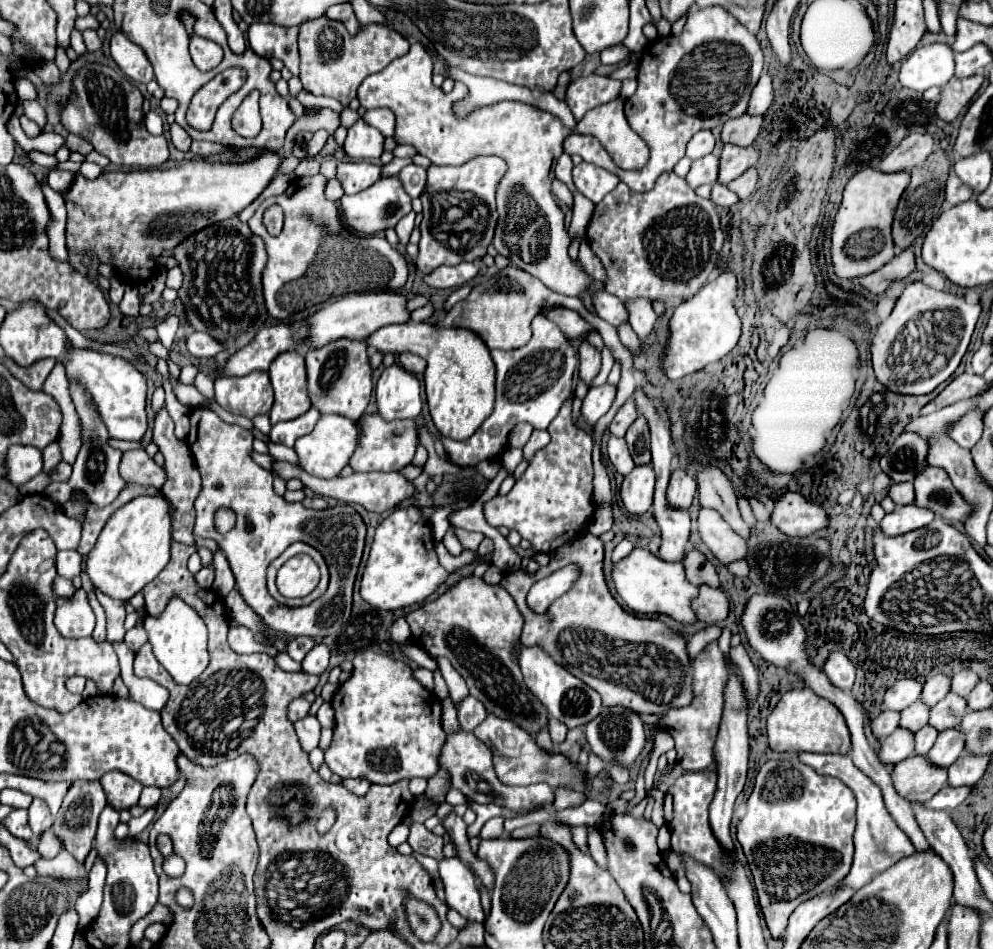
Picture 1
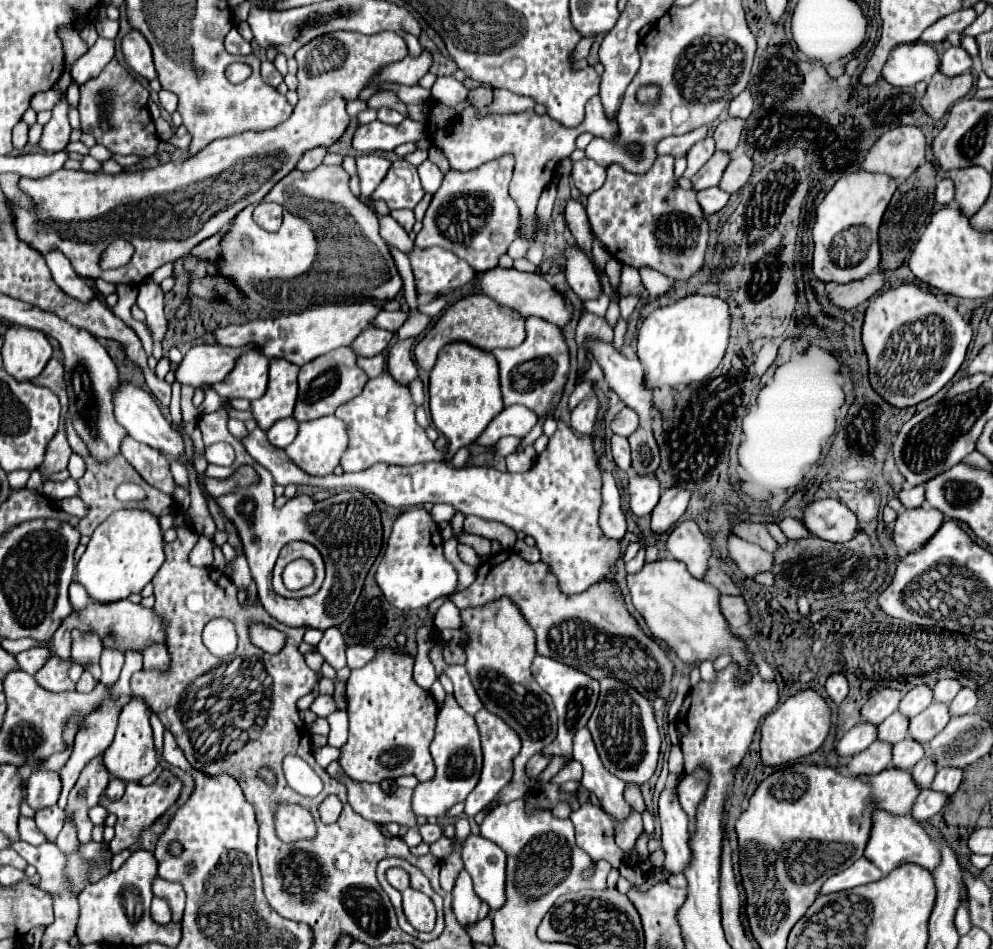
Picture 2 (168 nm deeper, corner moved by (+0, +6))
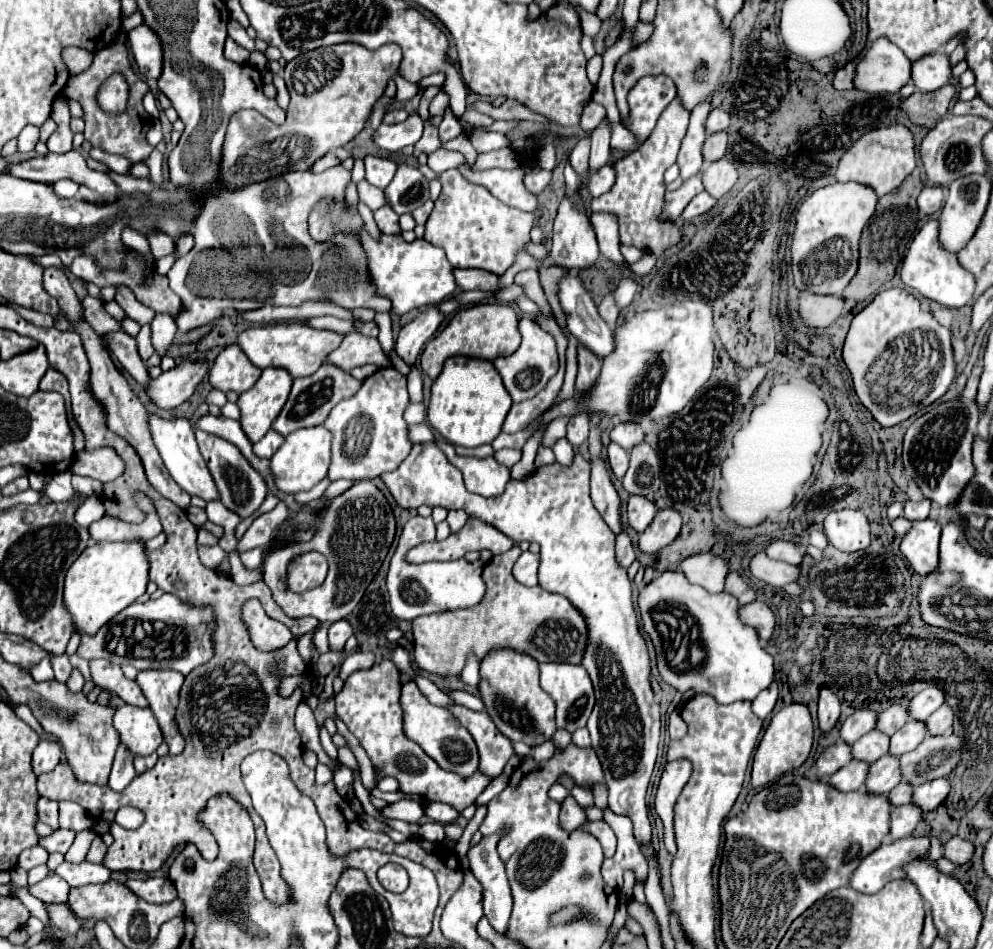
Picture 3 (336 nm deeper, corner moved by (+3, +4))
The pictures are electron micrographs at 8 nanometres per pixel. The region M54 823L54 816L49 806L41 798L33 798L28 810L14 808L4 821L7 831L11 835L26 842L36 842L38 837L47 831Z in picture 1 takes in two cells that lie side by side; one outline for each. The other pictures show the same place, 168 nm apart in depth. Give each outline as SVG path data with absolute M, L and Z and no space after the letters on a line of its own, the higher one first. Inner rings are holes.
M33 798L33 802L28 808L28 822L33 830L33 842L38 841L38 837L53 826L54 816L50 813L49 806L43 799Z
M12 809L12 812L4 821L4 825L11 835L23 839L23 841L32 842L34 840L33 830L28 822L28 810Z

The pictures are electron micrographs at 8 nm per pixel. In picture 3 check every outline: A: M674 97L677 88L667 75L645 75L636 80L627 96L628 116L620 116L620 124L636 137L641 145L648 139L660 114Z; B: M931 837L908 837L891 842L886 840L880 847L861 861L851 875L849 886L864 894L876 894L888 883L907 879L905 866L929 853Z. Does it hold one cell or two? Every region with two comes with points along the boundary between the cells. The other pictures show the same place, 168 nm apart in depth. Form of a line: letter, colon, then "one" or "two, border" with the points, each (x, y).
A: one
B: one

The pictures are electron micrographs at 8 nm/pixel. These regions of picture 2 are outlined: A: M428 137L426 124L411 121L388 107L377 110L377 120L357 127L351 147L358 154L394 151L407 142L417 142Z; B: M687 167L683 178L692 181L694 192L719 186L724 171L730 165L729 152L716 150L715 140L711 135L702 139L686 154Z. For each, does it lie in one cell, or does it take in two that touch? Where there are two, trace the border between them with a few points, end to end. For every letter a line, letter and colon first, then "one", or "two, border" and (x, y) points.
A: two, border (405, 117), (396, 125), (377, 120)
B: two, border (715, 149), (703, 165), (690, 180)

